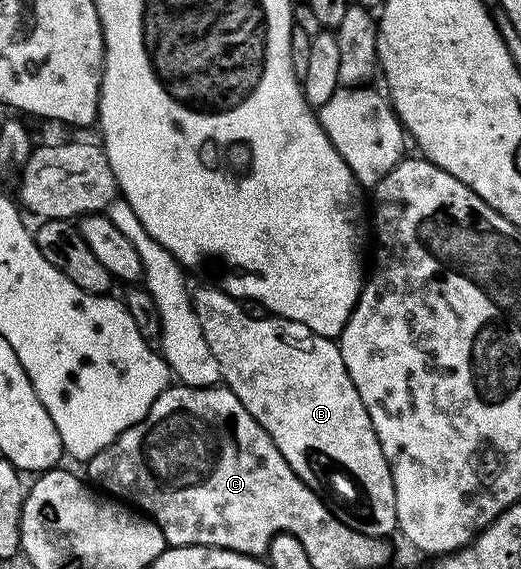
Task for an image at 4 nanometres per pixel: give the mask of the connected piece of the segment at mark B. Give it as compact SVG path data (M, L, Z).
M218 287L212 289L195 289L193 293L195 310L197 317L201 319L201 331L205 331L205 343L209 343L209 351L213 351L213 356L217 358L217 367L222 384L241 399L245 411L261 423L263 430L271 436L277 451L285 455L285 463L293 467L293 471L304 481L308 487L317 494L321 500L333 511L341 523L353 527L353 531L361 531L361 535L373 535L374 537L390 538L391 532L394 534L399 528L397 519L397 495L395 494L395 484L389 463L381 451L381 443L377 439L377 431L373 431L373 419L369 419L369 411L365 411L365 403L361 403L361 395L357 395L357 387L353 387L353 379L349 379L349 371L345 371L345 359L341 359L341 351L338 344L330 337L322 337L316 333L311 333L309 327L305 327L296 321L286 321L284 317L266 315L263 319L253 319L250 312L236 298L224 293Z

